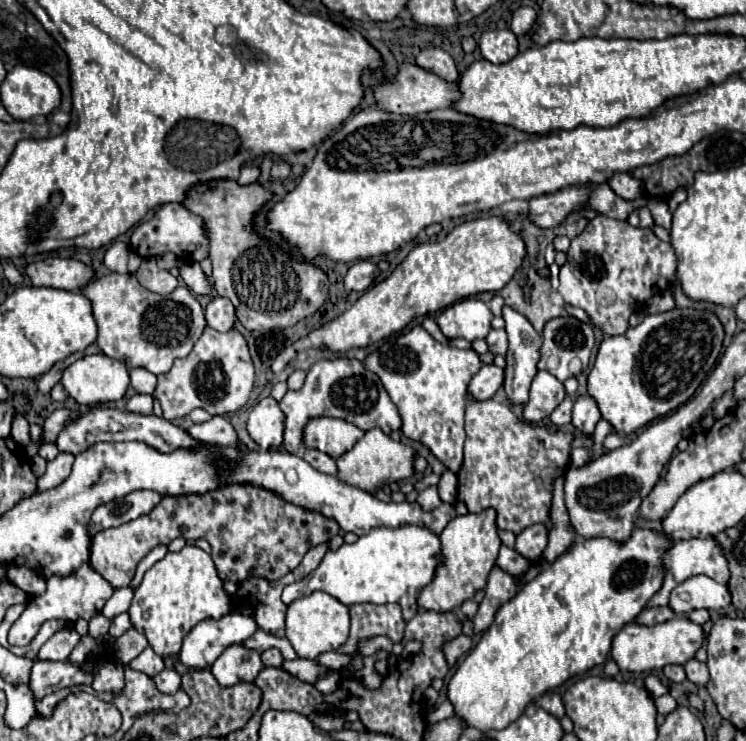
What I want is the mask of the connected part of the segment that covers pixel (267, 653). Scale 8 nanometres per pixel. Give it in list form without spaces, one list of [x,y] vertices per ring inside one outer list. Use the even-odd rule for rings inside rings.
[[[270,648],[270,650],[264,650],[262,652],[262,662],[264,662],[264,666],[282,666],[282,662],[284,662],[284,658],[282,658],[282,654],[280,654],[280,650],[276,650],[276,648]]]

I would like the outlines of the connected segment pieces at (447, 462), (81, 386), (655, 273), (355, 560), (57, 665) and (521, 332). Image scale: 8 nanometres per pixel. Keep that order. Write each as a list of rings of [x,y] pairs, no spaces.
[[[422,326],[394,334],[366,356],[364,366],[374,372],[402,416],[402,434],[426,444],[442,464],[458,472],[464,460],[464,406],[468,382],[482,368],[478,354],[436,342]]]
[[[94,354],[94,356],[84,356],[84,358],[76,360],[72,366],[68,366],[62,374],[62,384],[64,384],[66,392],[78,404],[94,406],[94,404],[122,400],[128,386],[130,386],[130,376],[128,376],[128,368],[124,362],[114,360],[106,354]]]
[[[600,214],[572,240],[568,260],[560,268],[558,292],[566,304],[582,308],[596,328],[608,336],[616,336],[628,330],[630,314],[654,296],[654,290],[664,292],[674,282],[674,272],[676,256],[668,242],[658,240],[652,230],[634,228],[626,220]]]
[[[404,524],[398,528],[372,528],[366,536],[360,536],[354,544],[344,544],[340,550],[328,550],[320,565],[304,580],[288,586],[288,604],[296,598],[323,591],[338,598],[342,604],[352,606],[358,602],[390,604],[398,602],[406,620],[418,612],[416,598],[424,586],[428,586],[436,570],[444,564],[440,536],[424,526]]]
[[[36,660],[32,666],[30,690],[36,700],[42,700],[48,694],[54,694],[62,688],[90,684],[92,674],[84,674],[78,664],[68,662],[50,662],[50,660]]]
[[[510,306],[502,308],[502,318],[506,322],[506,332],[508,332],[508,352],[506,352],[506,378],[504,378],[504,390],[510,402],[514,404],[524,404],[528,402],[528,390],[538,374],[538,362],[540,362],[540,346],[542,346],[542,336],[534,330],[534,326],[516,310]]]

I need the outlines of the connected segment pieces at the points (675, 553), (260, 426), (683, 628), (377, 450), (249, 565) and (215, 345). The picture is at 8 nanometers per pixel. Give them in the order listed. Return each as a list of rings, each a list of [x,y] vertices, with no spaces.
[[[710,536],[710,538],[692,538],[692,540],[678,540],[674,542],[672,550],[668,550],[668,554],[664,556],[664,564],[666,564],[666,578],[664,584],[660,588],[660,592],[656,592],[652,596],[652,600],[648,602],[648,608],[656,608],[656,606],[666,606],[668,604],[668,596],[670,592],[682,584],[684,580],[688,580],[690,576],[696,574],[704,574],[720,584],[726,584],[730,580],[730,570],[728,570],[728,560],[724,558],[724,550],[722,546]]]
[[[274,398],[258,402],[248,416],[248,434],[262,450],[274,450],[282,446],[284,414]]]
[[[674,616],[672,620],[666,620],[656,626],[640,626],[640,624],[626,624],[620,634],[612,640],[612,658],[620,666],[620,670],[628,672],[650,672],[660,670],[668,664],[680,664],[684,666],[688,660],[696,658],[698,648],[706,646],[708,636],[704,634],[704,628],[696,622],[692,622],[688,616]]]
[[[372,428],[364,434],[362,440],[356,442],[352,450],[348,450],[344,456],[336,460],[338,478],[352,486],[364,488],[366,492],[376,492],[384,486],[384,482],[400,482],[414,476],[414,456],[416,456],[416,450],[412,446],[394,442],[380,428]]]
[[[228,484],[206,494],[166,496],[148,514],[118,528],[102,530],[92,538],[90,566],[112,586],[128,586],[136,574],[138,562],[158,544],[170,544],[174,538],[206,538],[212,546],[212,558],[222,580],[244,582],[248,578],[278,580],[292,572],[304,554],[318,544],[328,542],[340,532],[340,526],[316,512],[306,512],[278,498],[276,494],[252,484]]]
[[[206,328],[194,350],[186,358],[176,360],[168,374],[158,376],[154,398],[160,402],[166,420],[182,418],[194,408],[204,408],[212,416],[222,416],[238,412],[248,402],[252,384],[254,366],[244,336],[238,330],[222,334],[214,328]]]

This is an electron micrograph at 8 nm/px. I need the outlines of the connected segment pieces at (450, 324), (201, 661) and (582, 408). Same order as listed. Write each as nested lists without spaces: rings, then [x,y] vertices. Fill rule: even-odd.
[[[466,298],[460,300],[448,308],[444,308],[438,316],[436,322],[444,336],[448,338],[464,338],[464,340],[478,340],[486,338],[490,332],[490,322],[494,314],[490,308],[476,298]]]
[[[230,612],[226,616],[222,616],[220,620],[202,620],[200,624],[196,624],[186,636],[184,636],[184,642],[182,642],[182,650],[178,652],[176,660],[182,662],[186,668],[192,668],[192,670],[202,670],[202,668],[210,668],[216,658],[226,650],[230,648],[232,644],[242,644],[248,636],[252,636],[254,632],[258,630],[256,626],[256,620],[254,618],[248,618],[248,616],[242,616],[240,612]]]
[[[580,396],[578,400],[574,400],[572,424],[576,430],[580,430],[584,436],[592,436],[598,422],[600,422],[600,410],[590,396]]]

